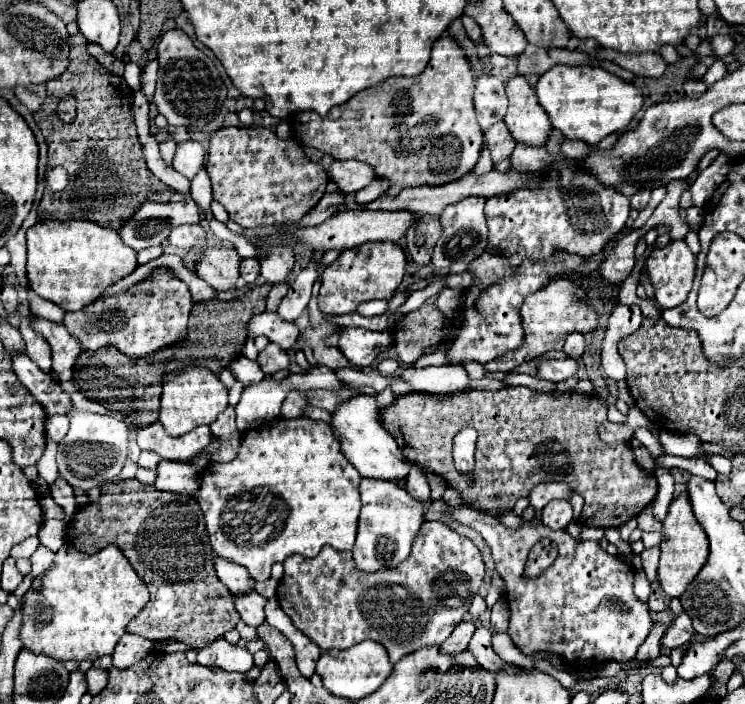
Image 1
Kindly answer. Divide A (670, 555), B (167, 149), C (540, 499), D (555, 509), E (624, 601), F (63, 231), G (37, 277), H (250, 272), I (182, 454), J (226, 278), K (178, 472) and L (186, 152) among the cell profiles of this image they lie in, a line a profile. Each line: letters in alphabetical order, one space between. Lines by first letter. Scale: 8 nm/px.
A
B
C
D
E
F G
H
I
J
K
L

